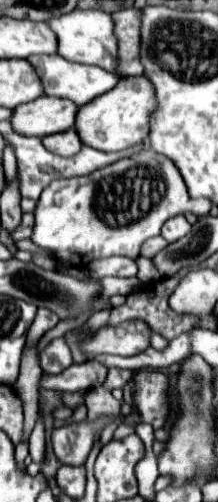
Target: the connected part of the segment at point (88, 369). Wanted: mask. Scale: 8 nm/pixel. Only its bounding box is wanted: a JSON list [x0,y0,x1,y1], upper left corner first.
[40,361,108,391]

